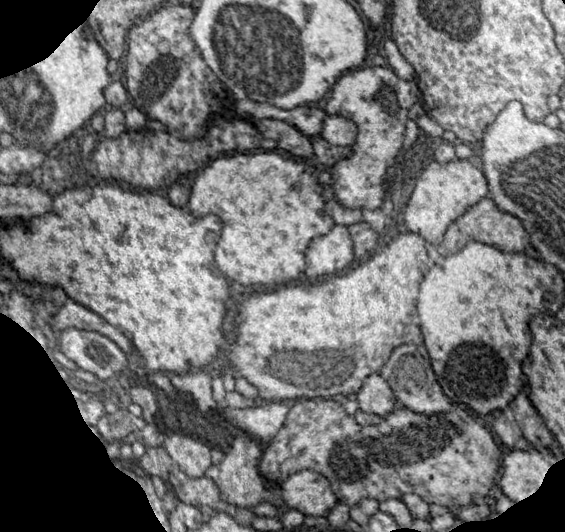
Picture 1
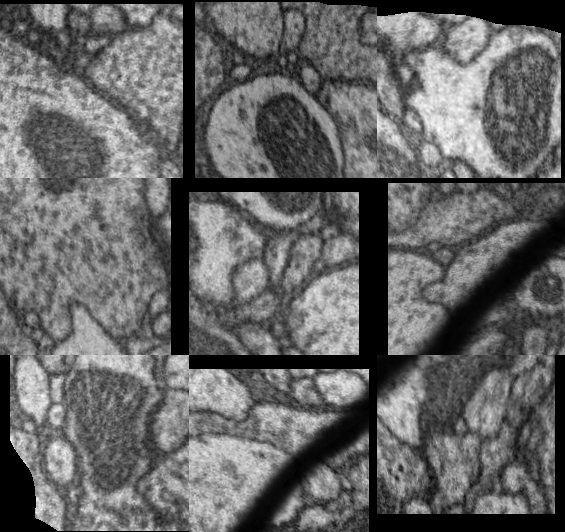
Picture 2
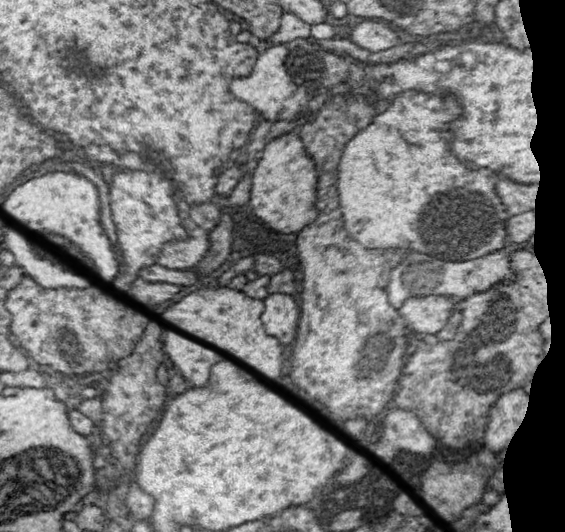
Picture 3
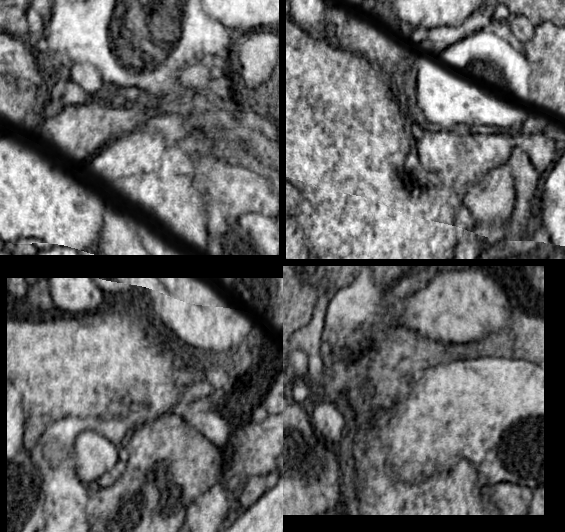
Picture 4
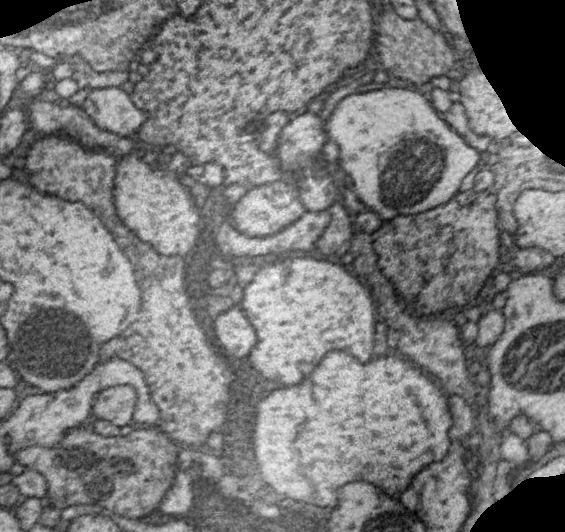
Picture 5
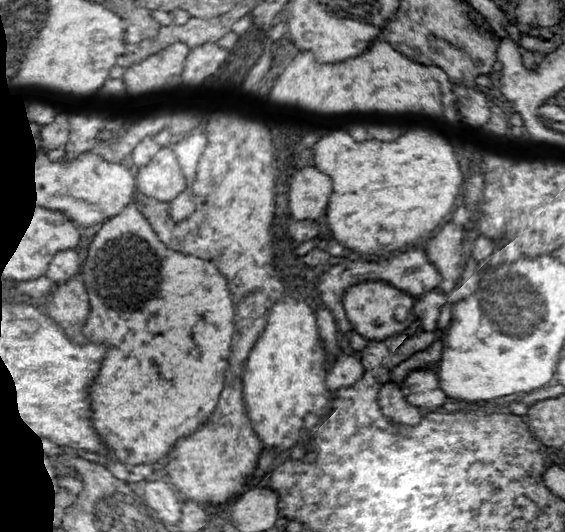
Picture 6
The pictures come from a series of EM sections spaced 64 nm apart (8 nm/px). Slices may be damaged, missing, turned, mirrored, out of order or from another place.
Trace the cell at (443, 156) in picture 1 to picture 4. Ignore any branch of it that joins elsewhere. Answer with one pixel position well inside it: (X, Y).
(467, 253)

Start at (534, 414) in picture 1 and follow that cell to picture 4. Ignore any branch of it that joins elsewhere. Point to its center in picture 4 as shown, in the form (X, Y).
(513, 500)

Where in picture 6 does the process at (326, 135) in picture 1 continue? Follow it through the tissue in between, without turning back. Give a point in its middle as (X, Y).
(369, 307)

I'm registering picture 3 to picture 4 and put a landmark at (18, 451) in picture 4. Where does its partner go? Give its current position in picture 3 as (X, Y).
(411, 243)

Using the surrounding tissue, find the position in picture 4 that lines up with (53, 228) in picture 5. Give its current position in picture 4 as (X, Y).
(428, 406)

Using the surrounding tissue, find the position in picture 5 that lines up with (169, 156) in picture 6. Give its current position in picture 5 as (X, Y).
(127, 416)

